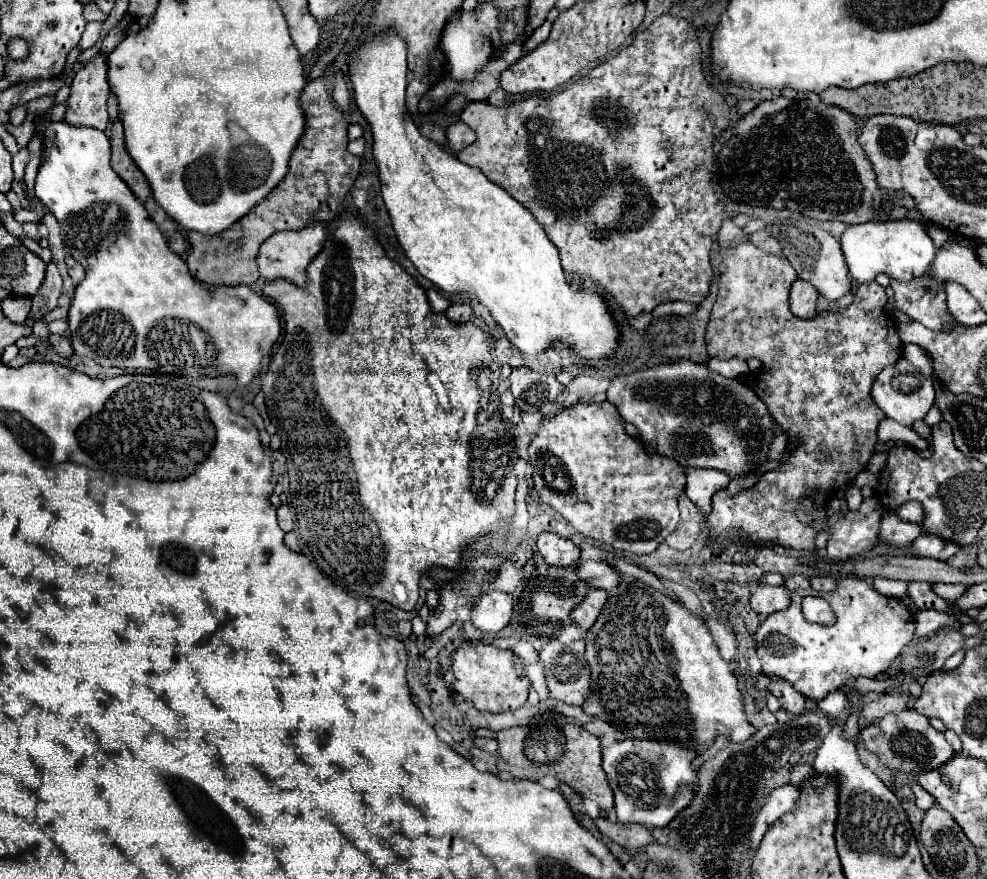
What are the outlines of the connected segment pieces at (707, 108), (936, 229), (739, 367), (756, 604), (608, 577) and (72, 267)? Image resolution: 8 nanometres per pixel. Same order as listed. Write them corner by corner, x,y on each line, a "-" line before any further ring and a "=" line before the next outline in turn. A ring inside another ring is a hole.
670,15
658,17
646,31
638,33
634,41
622,49
618,55
606,59
592,71
598,71
598,77
582,77
576,83
568,85
560,93
552,93
550,97
530,97
524,99
516,105
510,107
494,107
486,101
480,103
470,103
460,119
476,133
476,141
462,149
458,153
458,159
466,165
478,167
490,181
496,185
504,187
516,201
520,201
534,217
536,221
544,227
548,239
558,247
560,259
562,259
562,269
566,273
576,273
576,275
588,275
598,287
602,287
605,298
610,304
618,305
626,315
636,317
638,313
652,311
656,305
666,303
666,301
686,301
686,303
700,303
710,287
710,279
713,271
710,266
710,247
712,247
712,235
720,229
726,209
722,201
718,199
714,191
714,153
712,146
714,139
730,127
732,119
732,105
726,101
724,95
720,95
718,89
714,89
704,73
702,73
702,51
696,39
694,27
686,19
676,19
=
930,223
930,225
926,225
926,231
928,231
928,235
936,247
940,247
946,239
950,239
950,233
946,229
940,229
940,225
=
712,357
708,361
708,369
724,375
724,377
730,377
730,379
736,379
744,373
748,373
748,365
744,359
738,359
738,357
732,357
732,359
716,359
=
758,585
756,591
750,595
750,607
758,615
770,615
788,607
790,591
786,587
772,587
772,585
=
578,561
574,571
588,587
614,591
618,587
618,573
606,561
=
70,255
66,257
66,265
68,265
68,275
72,277
72,281
78,285
84,279
84,267
80,263
76,263

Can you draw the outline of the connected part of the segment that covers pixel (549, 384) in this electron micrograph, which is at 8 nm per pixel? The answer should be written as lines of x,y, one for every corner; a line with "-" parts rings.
516,367
510,373
510,391
516,399
516,405
522,411
538,411
542,405
556,401
564,393
564,385
556,379
554,373
540,373
528,367

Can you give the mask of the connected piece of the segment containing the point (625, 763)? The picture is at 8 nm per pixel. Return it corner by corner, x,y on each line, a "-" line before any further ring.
618,741
610,747
602,749
604,771
608,775
610,787
614,791
614,809
620,823
640,823
646,827
662,827
676,817
684,805
692,799
692,785
696,783
696,771
692,769
692,761
696,757
694,749
684,749
676,743
658,743
658,741

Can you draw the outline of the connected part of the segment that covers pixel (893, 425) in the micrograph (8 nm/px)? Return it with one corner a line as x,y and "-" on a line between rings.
888,417
880,421
878,439
880,439
882,443
886,443
886,441
903,441
911,443
912,446
918,449
928,448
926,440
920,437
915,431
913,435
911,427
903,426
896,421
892,421
892,419
888,419

